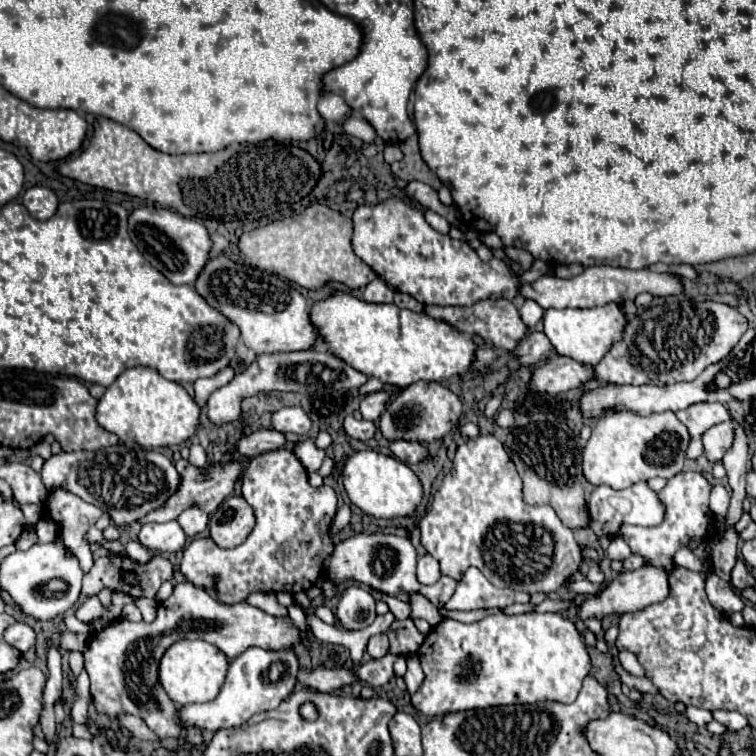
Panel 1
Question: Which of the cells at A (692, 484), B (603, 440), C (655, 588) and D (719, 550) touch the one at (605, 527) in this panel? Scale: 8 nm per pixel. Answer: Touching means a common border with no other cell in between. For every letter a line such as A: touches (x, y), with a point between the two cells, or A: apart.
A: touches (644, 525)
B: touches (622, 487)
C: apart
D: apart

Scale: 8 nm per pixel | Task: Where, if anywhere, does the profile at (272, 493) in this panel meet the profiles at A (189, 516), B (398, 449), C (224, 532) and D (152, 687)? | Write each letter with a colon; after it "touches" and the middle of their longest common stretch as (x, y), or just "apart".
A: touches (196, 536)
B: apart
C: touches (246, 537)
D: touches (212, 594)

